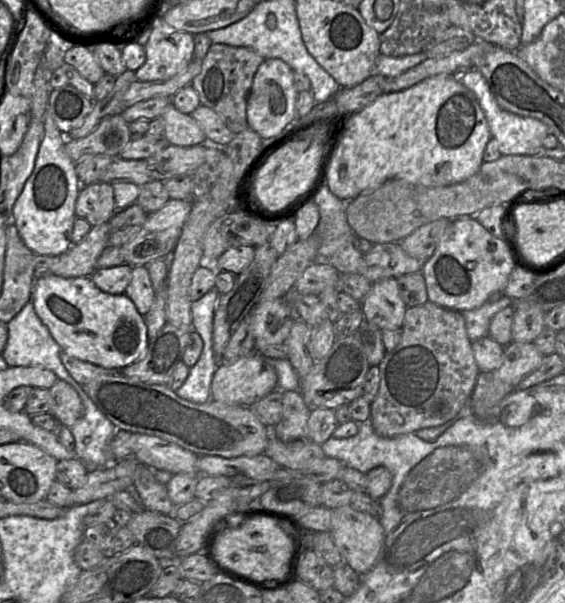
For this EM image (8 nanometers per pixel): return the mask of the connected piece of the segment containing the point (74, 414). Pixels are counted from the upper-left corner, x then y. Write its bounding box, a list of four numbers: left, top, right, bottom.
[49,379,84,427]

